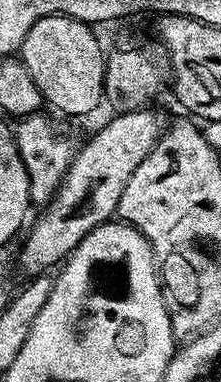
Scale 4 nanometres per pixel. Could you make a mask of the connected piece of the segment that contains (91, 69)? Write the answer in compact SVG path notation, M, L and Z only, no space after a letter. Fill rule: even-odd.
M45 16L28 30L22 43L20 60L28 74L32 74L43 101L66 116L86 116L97 110L98 103L103 103L106 60L94 32L91 25L70 16Z

